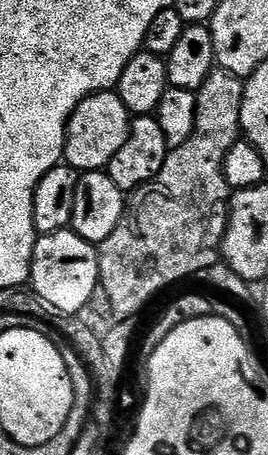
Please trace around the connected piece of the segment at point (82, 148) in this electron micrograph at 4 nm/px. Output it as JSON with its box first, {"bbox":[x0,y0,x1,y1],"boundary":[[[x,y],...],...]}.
{"bbox":[63,90,132,172],"boundary":[[[101,90],[99,94],[92,94],[84,98],[82,104],[78,104],[78,108],[70,116],[63,161],[81,172],[104,170],[110,160],[114,160],[118,148],[126,144],[126,136],[131,127],[132,118],[126,104],[122,104],[119,94],[112,90]]]}

